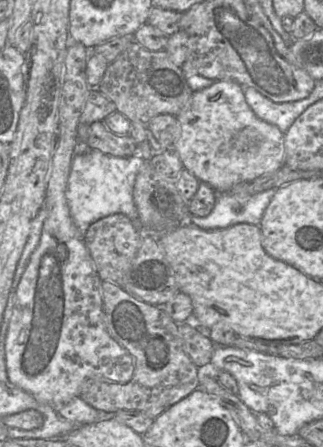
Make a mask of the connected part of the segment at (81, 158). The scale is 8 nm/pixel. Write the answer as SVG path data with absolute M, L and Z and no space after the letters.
M98 149L74 155L65 196L71 218L83 236L91 224L117 213L124 214L139 227L133 188L138 171L145 162L139 156L117 157L102 153Z

